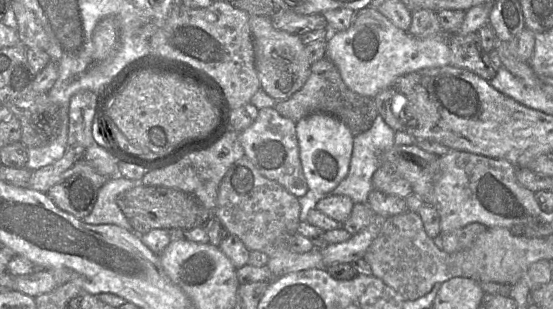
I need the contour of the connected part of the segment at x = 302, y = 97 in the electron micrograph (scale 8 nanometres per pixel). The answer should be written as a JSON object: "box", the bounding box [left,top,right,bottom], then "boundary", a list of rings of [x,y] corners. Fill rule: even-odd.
{"box":[274,57,379,137],"boundary":[[[328,57],[313,63],[310,75],[302,88],[289,99],[278,101],[274,108],[281,116],[294,123],[313,113],[328,114],[344,123],[354,137],[369,130],[379,115],[373,99],[351,91],[342,80],[335,64]]]}

